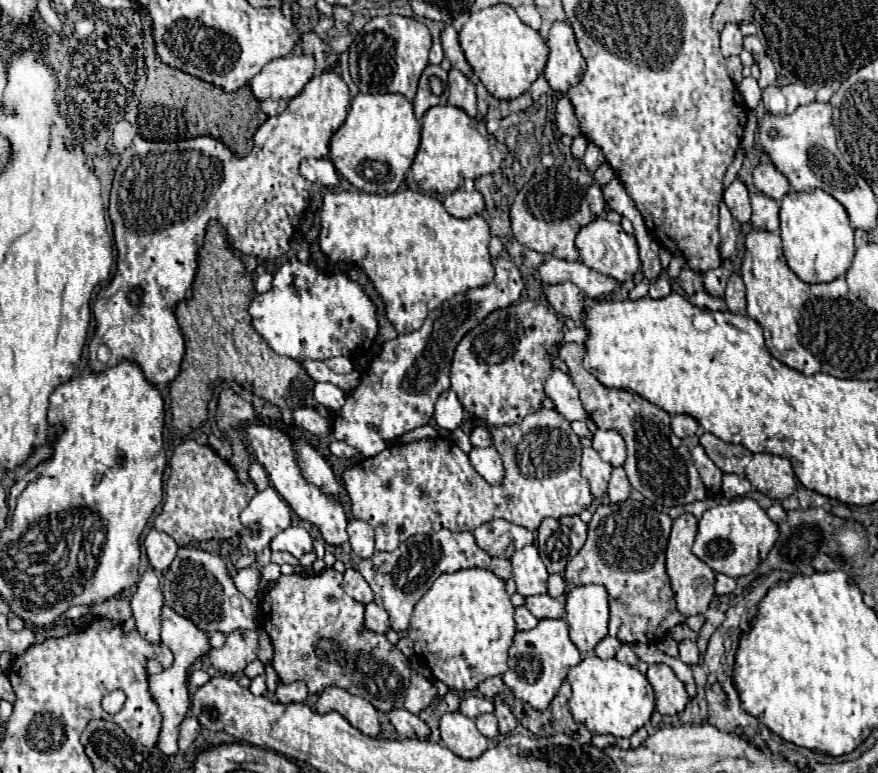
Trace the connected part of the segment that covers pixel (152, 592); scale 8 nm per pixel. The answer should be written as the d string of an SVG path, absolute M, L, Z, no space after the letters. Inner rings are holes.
M148 567L138 581L138 589L130 599L136 629L148 641L160 641L160 615L164 607L164 595L160 579L152 567Z

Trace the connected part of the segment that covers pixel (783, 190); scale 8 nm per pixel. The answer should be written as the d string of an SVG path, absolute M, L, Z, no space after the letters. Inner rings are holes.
M764 161L754 169L754 185L758 191L776 201L780 201L792 189L788 179L770 161Z

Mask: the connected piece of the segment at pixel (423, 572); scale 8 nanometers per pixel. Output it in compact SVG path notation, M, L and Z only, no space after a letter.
M442 529L432 535L414 535L390 553L376 551L374 557L362 559L358 563L358 571L372 587L374 603L388 611L392 629L406 631L410 625L414 605L442 573L454 573L470 567L488 567L488 561L490 561L490 555L476 545L476 539L472 533L466 533L466 531L452 533L448 529Z

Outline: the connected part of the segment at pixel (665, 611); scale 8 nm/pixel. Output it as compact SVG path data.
M626 499L616 505L600 505L588 523L588 539L566 565L564 579L574 585L604 585L610 597L610 635L618 641L658 643L672 627L684 623L676 609L674 591L666 573L666 543L672 519L666 513Z

